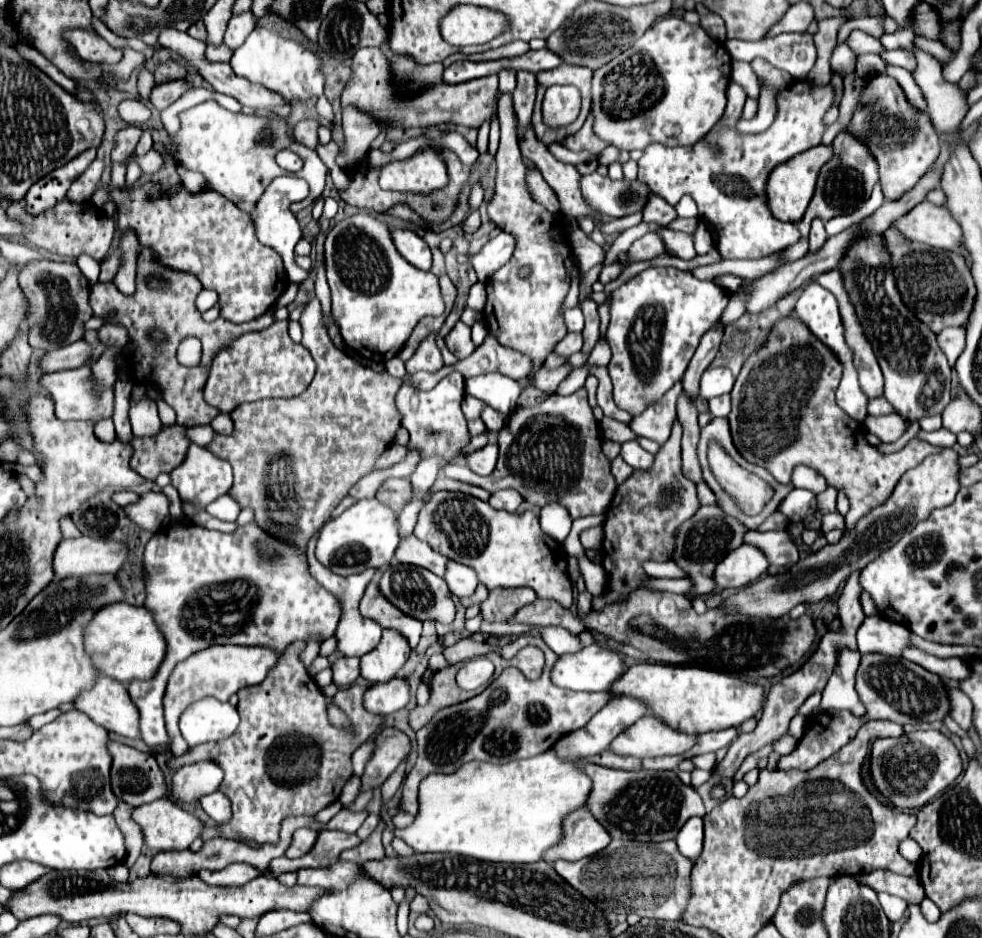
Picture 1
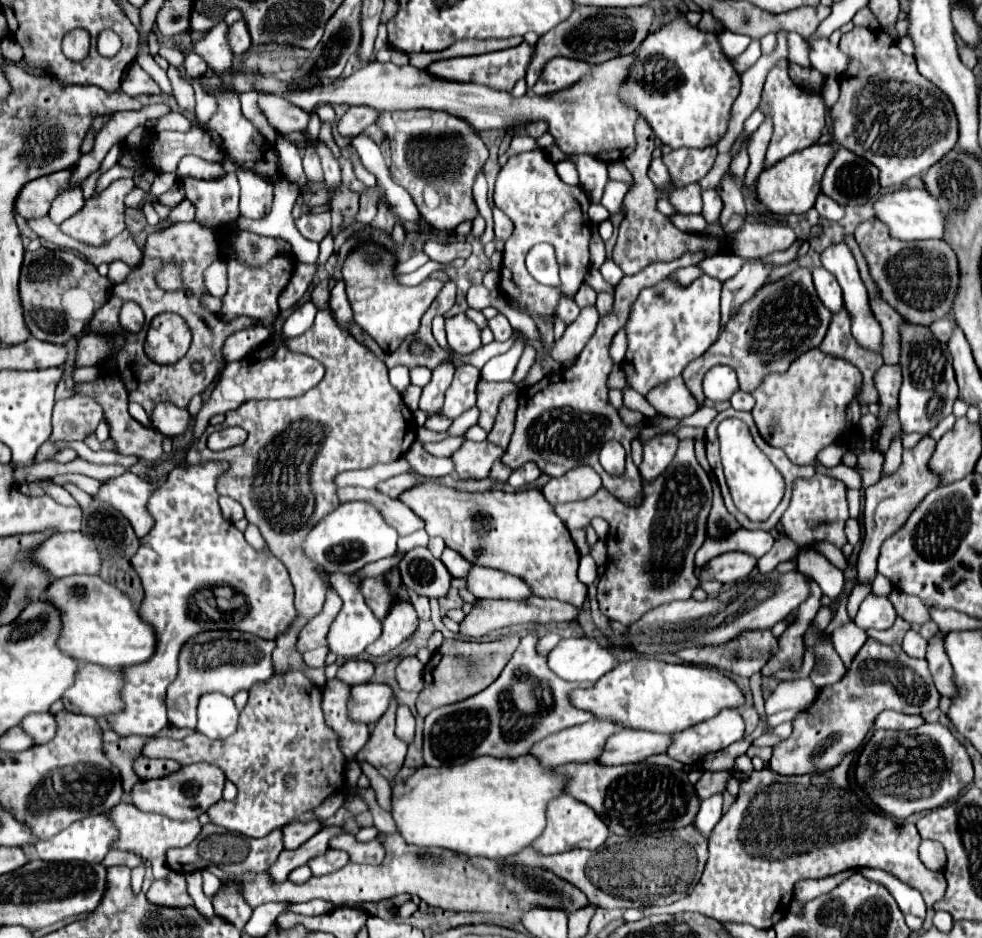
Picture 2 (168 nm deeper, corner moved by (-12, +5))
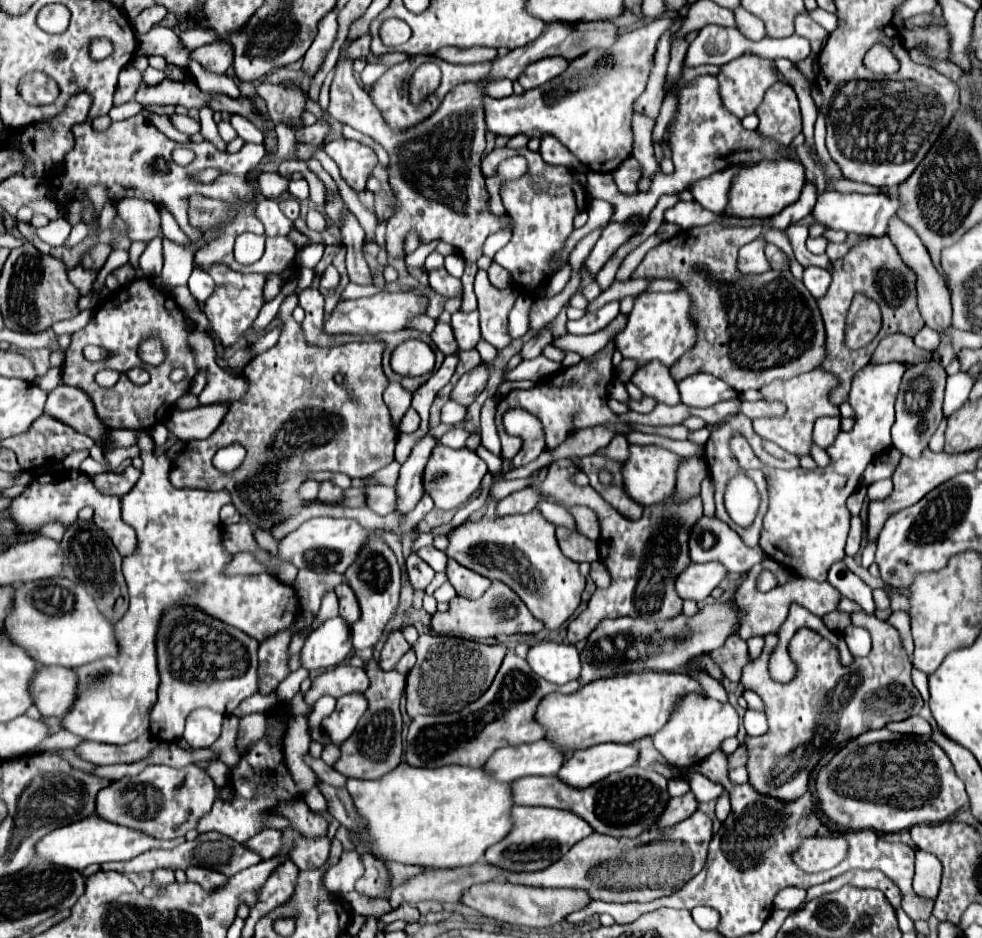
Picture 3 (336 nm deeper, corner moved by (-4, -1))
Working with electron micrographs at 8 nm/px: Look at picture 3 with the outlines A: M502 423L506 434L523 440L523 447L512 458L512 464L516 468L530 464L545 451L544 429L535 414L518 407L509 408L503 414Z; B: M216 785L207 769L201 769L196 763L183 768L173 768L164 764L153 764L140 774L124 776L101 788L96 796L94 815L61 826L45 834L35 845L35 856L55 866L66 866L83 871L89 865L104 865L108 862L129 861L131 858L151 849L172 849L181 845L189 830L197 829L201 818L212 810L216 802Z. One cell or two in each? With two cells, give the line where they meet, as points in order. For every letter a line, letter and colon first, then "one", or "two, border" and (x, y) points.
A: one
B: two, border (94, 815), (112, 823), (142, 831), (157, 839), (183, 837)

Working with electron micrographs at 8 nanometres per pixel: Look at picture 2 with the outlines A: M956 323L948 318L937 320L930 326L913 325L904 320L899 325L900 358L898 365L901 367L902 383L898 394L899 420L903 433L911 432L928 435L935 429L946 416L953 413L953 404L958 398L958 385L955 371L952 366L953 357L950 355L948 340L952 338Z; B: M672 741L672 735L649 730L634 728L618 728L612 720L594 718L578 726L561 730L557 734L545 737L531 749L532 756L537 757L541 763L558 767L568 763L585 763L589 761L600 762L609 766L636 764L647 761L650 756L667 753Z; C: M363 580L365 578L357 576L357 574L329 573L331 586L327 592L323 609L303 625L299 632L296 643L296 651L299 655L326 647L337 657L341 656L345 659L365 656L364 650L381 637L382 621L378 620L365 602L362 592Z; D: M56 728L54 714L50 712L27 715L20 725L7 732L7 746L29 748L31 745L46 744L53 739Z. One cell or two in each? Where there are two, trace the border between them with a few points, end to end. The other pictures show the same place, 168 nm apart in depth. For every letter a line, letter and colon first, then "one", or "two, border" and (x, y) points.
A: two, border (930, 326), (929, 330), (932, 334), (937, 339), (947, 343)
B: two, border (617, 727), (604, 743), (604, 748), (596, 761)
C: two, border (330, 589), (339, 596), (341, 607), (330, 624), (328, 634), (325, 637), (327, 647)
D: two, border (20, 724), (32, 737), (34, 744)

